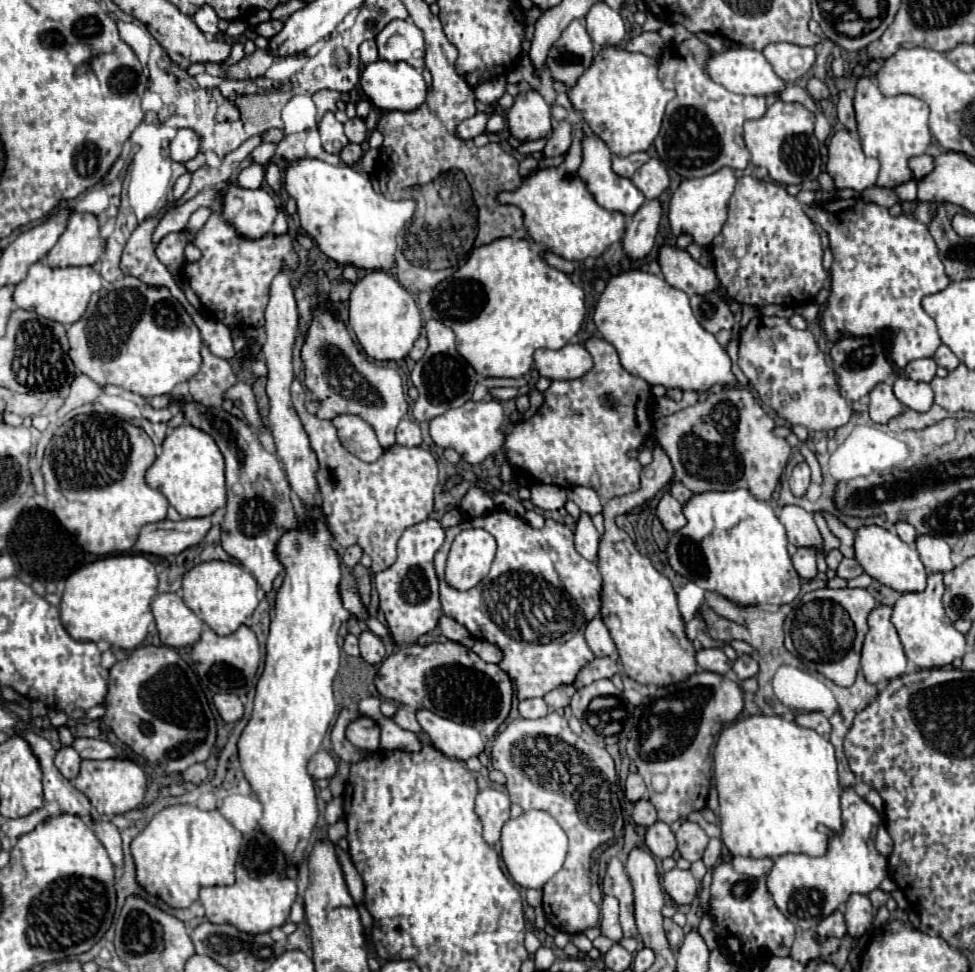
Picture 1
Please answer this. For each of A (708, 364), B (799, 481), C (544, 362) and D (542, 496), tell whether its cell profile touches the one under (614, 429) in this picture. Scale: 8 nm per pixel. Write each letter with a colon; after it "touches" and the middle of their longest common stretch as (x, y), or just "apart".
A: touches (620, 360)
B: apart
C: touches (585, 373)
D: touches (550, 484)

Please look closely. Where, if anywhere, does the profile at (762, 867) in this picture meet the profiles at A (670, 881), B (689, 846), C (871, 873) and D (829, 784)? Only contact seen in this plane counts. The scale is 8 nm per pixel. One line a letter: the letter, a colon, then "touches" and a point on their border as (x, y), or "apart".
A: apart
B: apart
C: touches (771, 869)
D: touches (753, 857)

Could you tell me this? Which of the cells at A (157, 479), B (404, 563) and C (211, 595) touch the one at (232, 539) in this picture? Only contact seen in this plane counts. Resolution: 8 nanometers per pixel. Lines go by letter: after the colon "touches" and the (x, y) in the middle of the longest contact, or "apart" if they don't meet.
A: touches (221, 454)
B: apart
C: touches (252, 575)

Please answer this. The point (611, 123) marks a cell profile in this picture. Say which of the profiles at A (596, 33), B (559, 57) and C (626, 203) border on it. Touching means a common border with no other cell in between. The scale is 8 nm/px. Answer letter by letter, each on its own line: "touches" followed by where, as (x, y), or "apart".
A: touches (611, 46)
B: touches (584, 72)
C: touches (602, 141)

